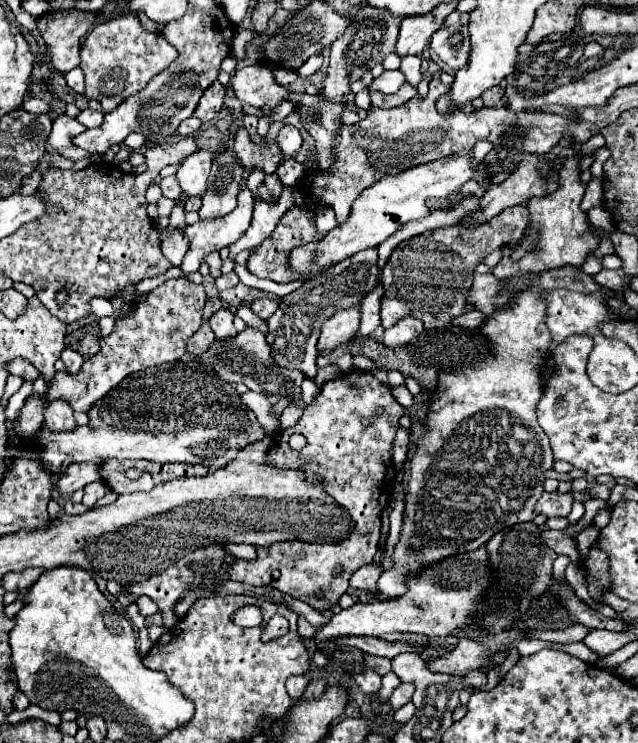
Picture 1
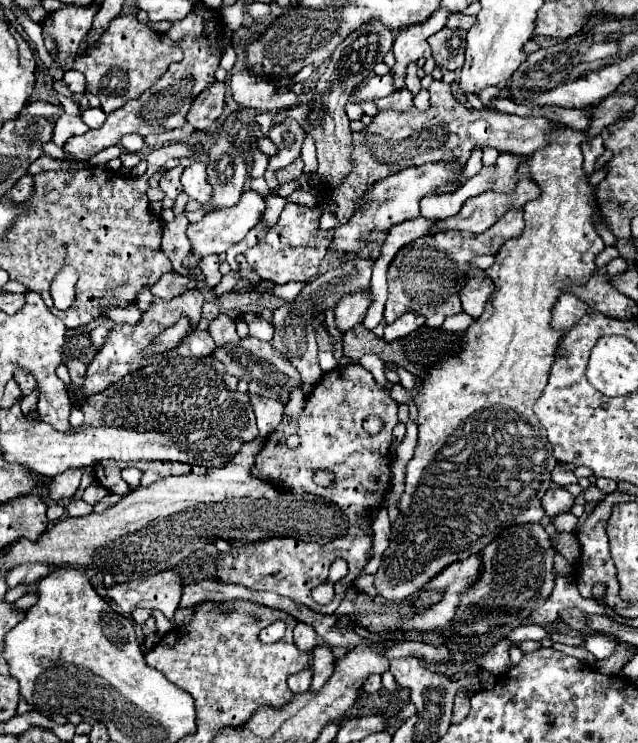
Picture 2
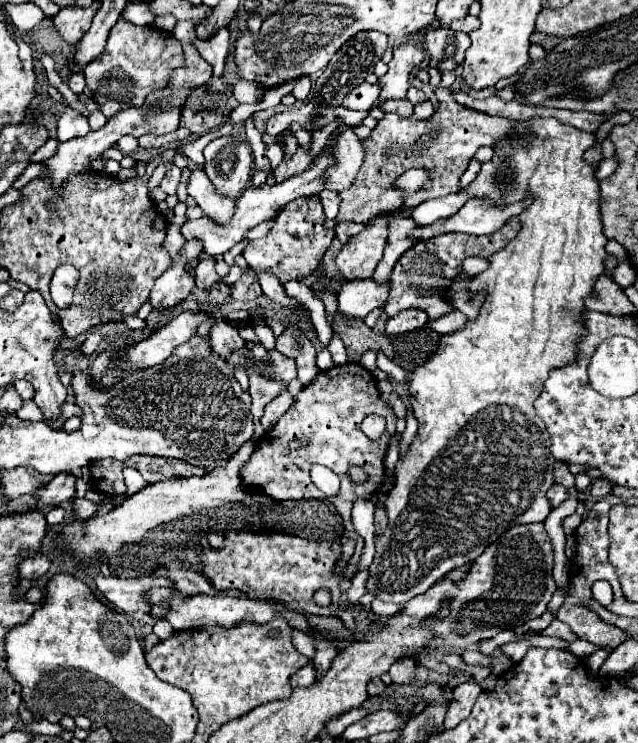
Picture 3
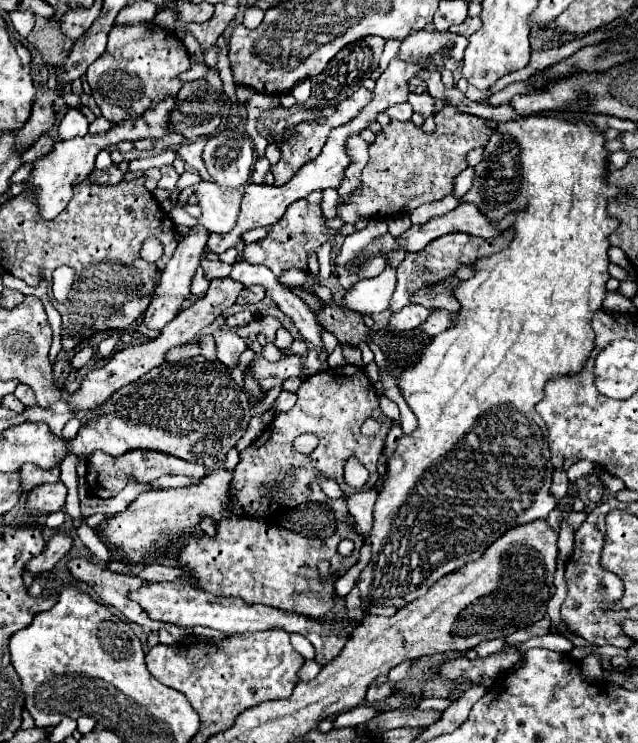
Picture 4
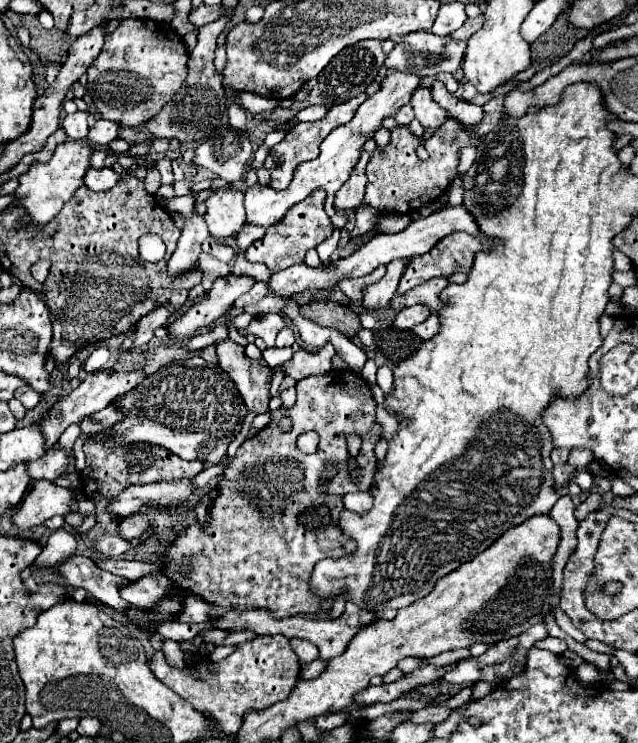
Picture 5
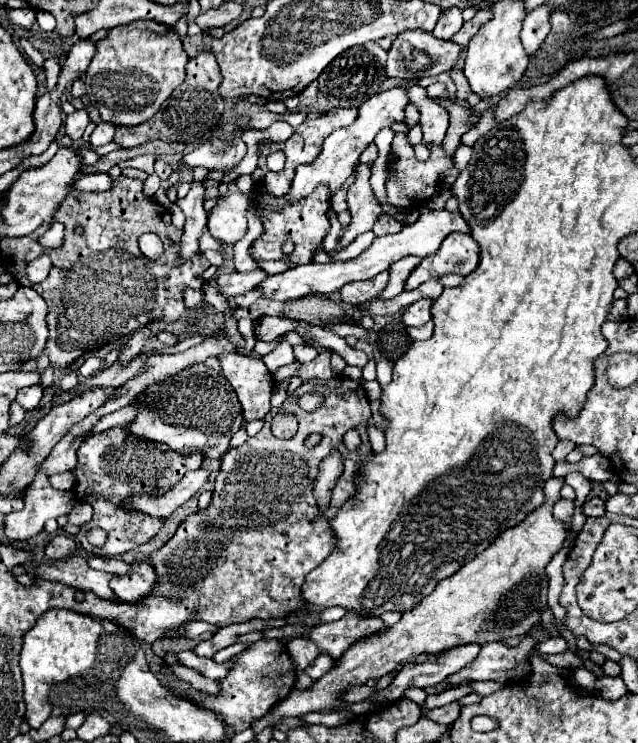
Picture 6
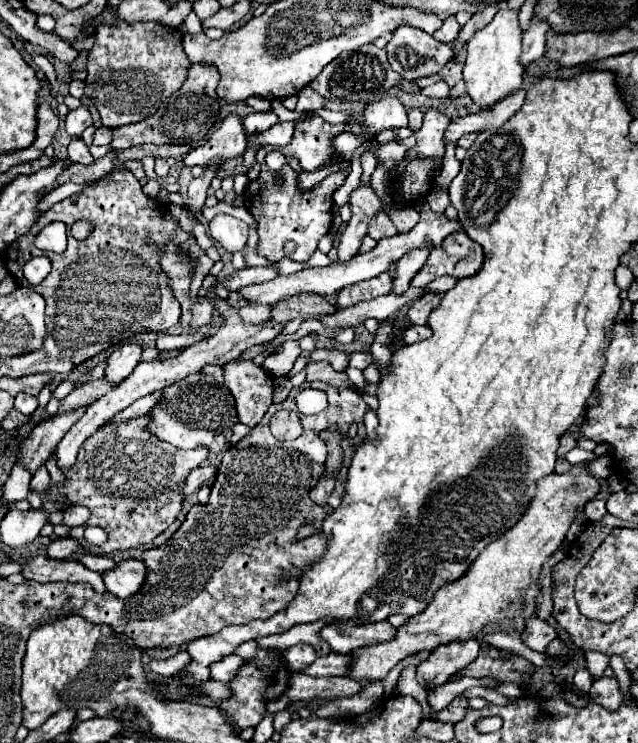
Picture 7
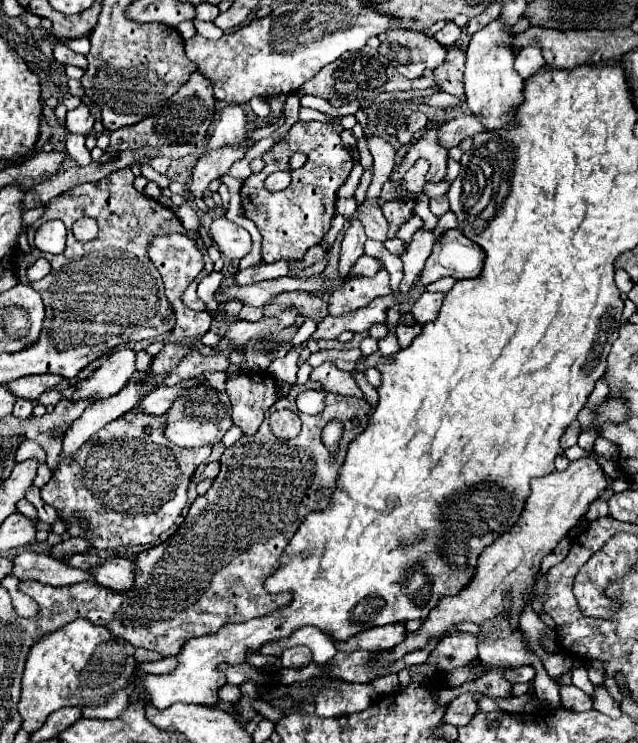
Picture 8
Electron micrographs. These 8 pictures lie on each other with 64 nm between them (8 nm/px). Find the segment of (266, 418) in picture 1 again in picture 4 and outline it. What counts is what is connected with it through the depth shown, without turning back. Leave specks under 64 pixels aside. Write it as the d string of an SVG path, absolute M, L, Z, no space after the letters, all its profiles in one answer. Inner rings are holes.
M282 390L280 392L280 396L278 396L278 400L276 400L276 408L272 410L274 414L276 412L284 412L284 410L290 410L292 406L294 406L294 402L296 402L296 392L286 392L286 390Z

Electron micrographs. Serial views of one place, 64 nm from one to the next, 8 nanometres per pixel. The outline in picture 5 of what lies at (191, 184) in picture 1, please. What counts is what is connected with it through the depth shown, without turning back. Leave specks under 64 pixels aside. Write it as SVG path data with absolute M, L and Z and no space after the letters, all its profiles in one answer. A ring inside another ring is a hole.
M216 190L206 200L208 212L204 214L208 230L214 238L228 238L238 236L238 232L246 224L246 210L244 210L244 192L240 190Z

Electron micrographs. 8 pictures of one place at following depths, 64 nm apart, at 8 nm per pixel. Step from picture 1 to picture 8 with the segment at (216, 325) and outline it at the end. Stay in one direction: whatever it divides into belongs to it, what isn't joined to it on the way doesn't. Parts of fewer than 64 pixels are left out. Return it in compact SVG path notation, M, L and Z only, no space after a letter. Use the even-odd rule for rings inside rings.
M236 372L236 376L226 382L226 392L228 392L230 404L232 404L232 424L238 426L244 436L254 436L258 432L266 410L278 400L276 381L267 373L261 374L264 382L262 382L260 374L244 374L244 372Z

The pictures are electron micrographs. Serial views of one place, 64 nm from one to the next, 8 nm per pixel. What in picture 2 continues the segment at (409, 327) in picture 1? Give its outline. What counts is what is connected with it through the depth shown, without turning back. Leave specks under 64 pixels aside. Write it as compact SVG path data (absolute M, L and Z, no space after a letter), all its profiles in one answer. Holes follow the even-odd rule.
M412 312L402 314L392 324L386 324L386 328L384 328L384 340L388 342L388 340L398 340L402 336L408 336L410 332L418 330L422 324L424 324L424 316L412 314Z

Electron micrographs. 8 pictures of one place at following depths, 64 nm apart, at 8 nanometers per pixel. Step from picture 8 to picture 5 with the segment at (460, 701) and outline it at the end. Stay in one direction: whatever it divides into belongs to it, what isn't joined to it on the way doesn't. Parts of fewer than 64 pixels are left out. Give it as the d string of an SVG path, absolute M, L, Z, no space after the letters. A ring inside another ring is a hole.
M432 706L432 708L424 708L424 710L418 710L410 716L410 722L414 724L420 724L420 722L432 722L432 724L440 724L444 722L448 716L450 716L450 708L446 706Z

